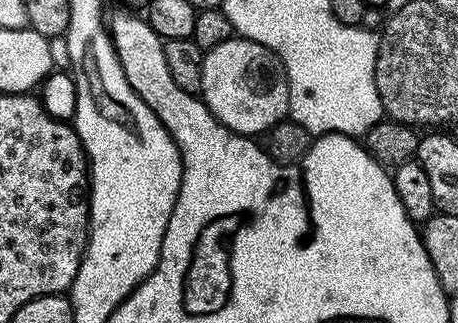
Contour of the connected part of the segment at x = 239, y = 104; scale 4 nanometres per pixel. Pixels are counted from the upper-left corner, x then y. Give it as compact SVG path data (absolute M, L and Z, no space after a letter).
M234 36L205 51L200 97L236 134L264 135L290 117L289 81L283 64L266 46L250 38Z

